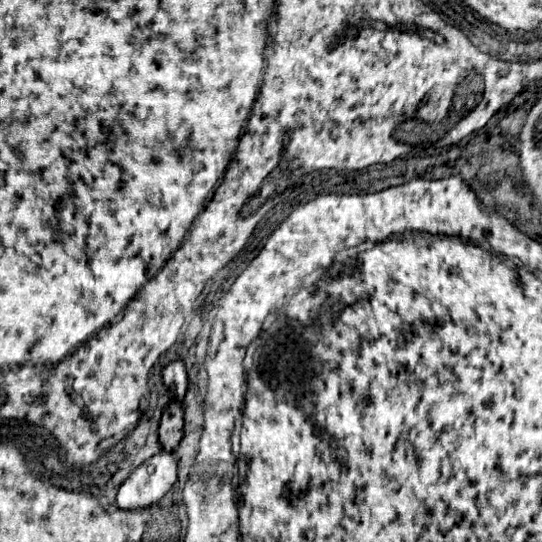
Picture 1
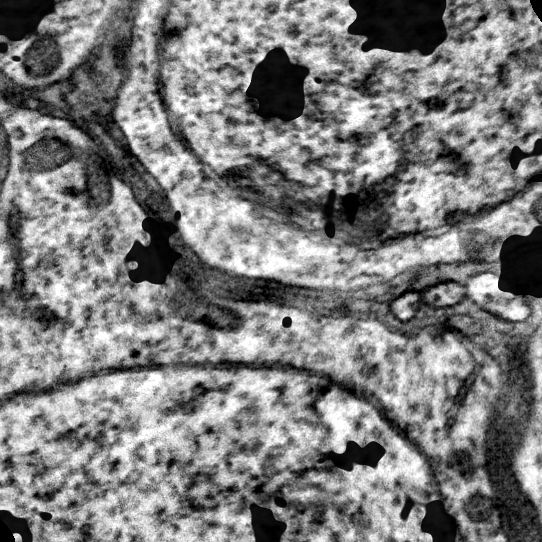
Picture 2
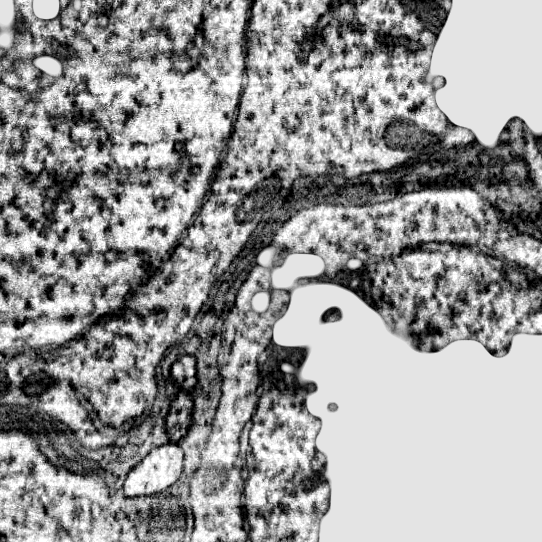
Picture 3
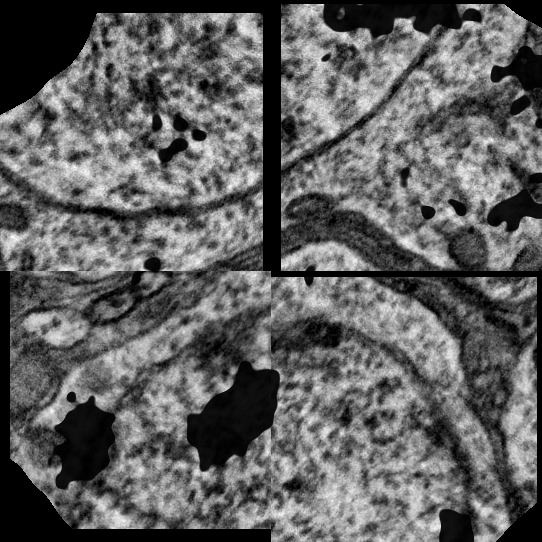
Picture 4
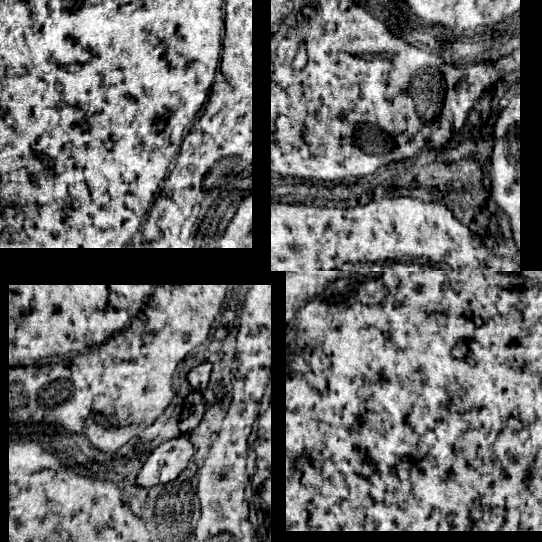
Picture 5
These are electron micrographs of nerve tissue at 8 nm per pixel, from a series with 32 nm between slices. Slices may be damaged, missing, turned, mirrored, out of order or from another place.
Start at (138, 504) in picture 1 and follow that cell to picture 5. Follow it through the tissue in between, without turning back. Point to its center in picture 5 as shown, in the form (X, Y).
(166, 463)

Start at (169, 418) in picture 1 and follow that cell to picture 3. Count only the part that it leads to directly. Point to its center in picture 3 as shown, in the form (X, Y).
(179, 420)

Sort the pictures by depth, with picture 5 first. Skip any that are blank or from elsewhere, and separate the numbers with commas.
5, 4, 3, 2, 1

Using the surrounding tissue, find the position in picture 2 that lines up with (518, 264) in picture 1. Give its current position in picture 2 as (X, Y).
(159, 34)

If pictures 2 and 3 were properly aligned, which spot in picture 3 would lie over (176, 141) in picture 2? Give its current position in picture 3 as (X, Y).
(416, 239)

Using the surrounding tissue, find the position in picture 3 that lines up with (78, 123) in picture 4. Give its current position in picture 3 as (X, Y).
(25, 268)

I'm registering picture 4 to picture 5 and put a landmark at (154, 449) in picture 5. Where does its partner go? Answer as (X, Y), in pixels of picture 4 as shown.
(61, 304)

